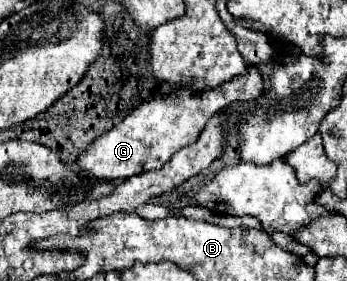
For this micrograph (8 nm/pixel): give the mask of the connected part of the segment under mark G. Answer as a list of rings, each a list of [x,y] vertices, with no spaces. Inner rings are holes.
[[[250,67],[246,75],[232,79],[232,83],[222,83],[212,91],[204,91],[202,95],[192,95],[188,89],[178,89],[168,97],[154,97],[138,105],[126,119],[122,119],[116,127],[96,137],[76,159],[76,169],[84,173],[92,173],[92,177],[100,181],[116,181],[128,179],[132,175],[140,175],[144,171],[160,169],[174,153],[182,147],[192,145],[206,123],[232,101],[250,101],[262,95],[264,83],[260,71]]]

